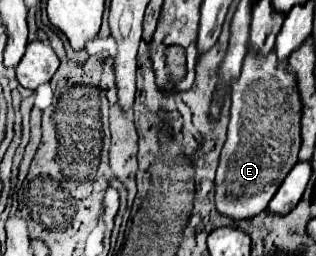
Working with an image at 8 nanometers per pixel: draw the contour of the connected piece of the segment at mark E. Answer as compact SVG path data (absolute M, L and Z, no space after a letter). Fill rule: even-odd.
M274 51L268 57L248 55L242 65L238 81L232 83L232 113L228 125L228 139L222 147L220 165L216 171L216 209L218 213L242 221L252 219L266 209L268 201L288 175L288 171L298 163L300 149L300 95L296 91L294 75L288 73L286 63L278 65Z

